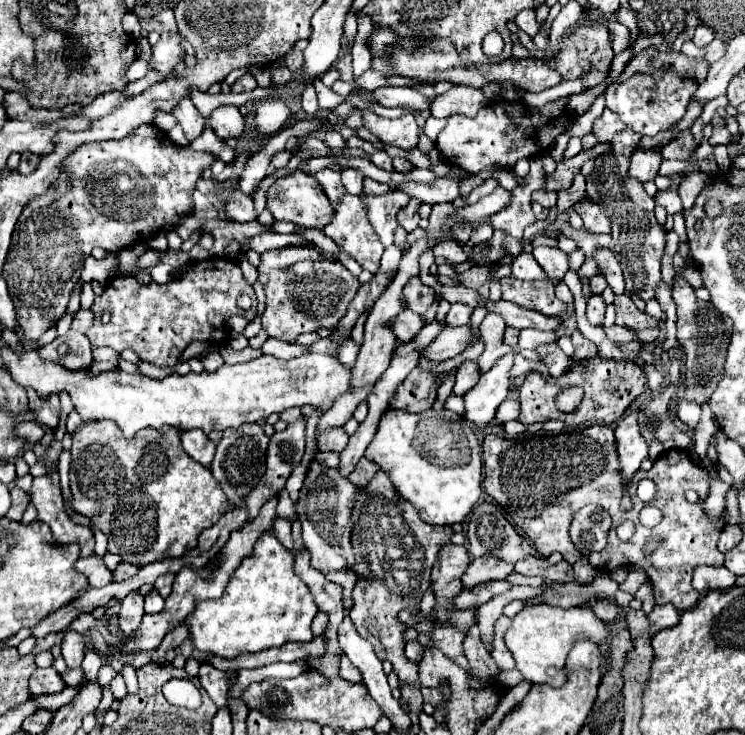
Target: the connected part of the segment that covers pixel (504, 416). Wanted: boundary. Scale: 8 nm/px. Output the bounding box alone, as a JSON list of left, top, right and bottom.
[496,398,520,424]

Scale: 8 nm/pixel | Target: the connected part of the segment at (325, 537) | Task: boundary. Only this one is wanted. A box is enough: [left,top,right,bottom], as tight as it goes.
[298,460,358,574]

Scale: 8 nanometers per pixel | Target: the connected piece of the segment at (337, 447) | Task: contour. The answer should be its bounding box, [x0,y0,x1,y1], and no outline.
[318,428,348,454]

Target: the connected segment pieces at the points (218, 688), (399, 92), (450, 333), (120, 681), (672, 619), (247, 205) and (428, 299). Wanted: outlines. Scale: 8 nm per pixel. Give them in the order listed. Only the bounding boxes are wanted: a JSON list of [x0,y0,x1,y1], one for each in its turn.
[[198,664,228,708],[374,88,430,110],[420,326,470,362],[110,674,128,700],[648,604,680,636],[226,186,256,222],[402,278,436,314]]

